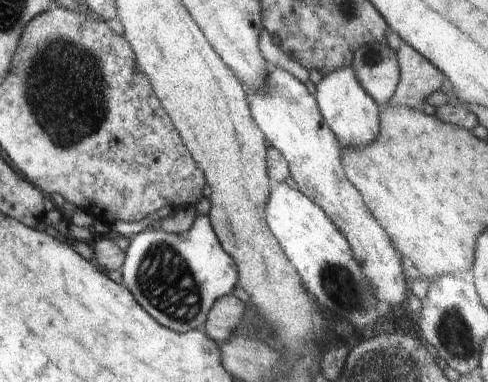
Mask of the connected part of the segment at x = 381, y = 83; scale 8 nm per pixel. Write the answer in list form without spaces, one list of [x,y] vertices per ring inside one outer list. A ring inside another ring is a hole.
[[[387,42],[359,46],[354,51],[351,69],[360,86],[380,109],[387,109],[399,83],[397,54]]]

